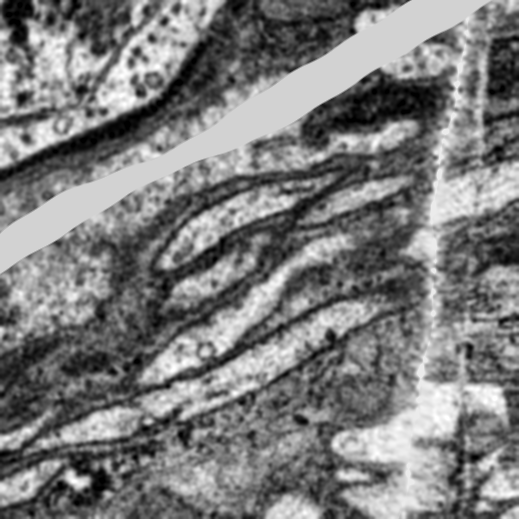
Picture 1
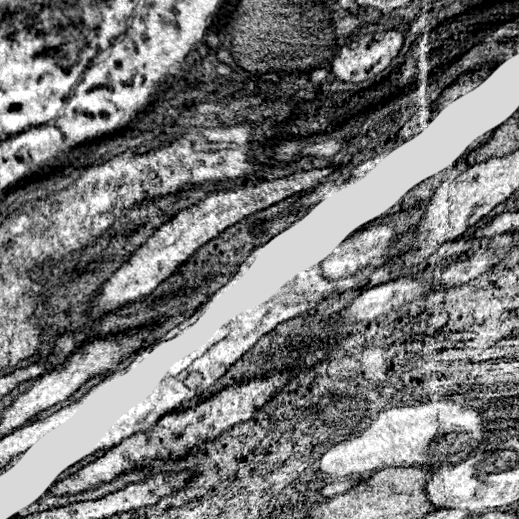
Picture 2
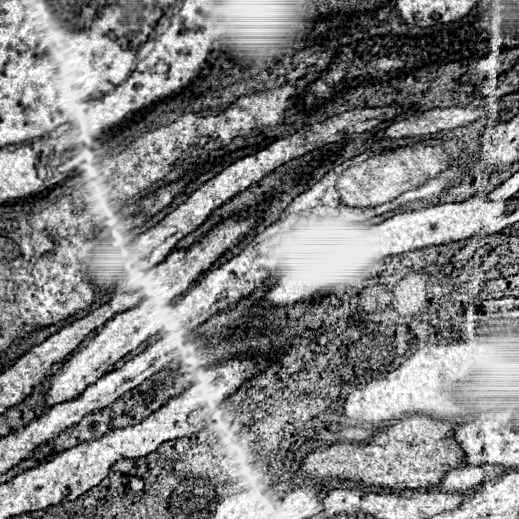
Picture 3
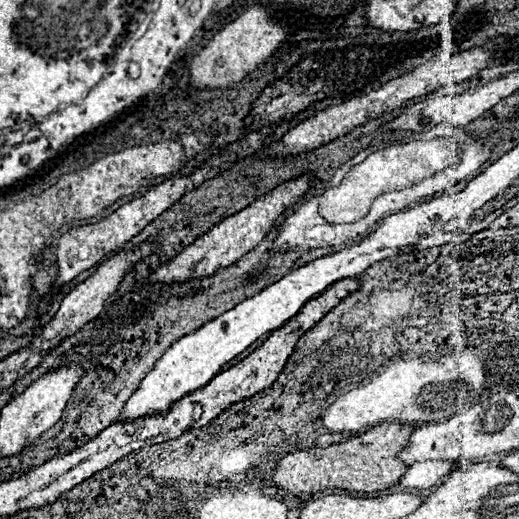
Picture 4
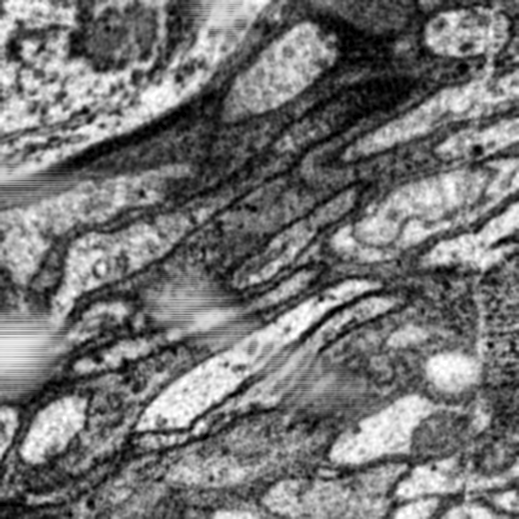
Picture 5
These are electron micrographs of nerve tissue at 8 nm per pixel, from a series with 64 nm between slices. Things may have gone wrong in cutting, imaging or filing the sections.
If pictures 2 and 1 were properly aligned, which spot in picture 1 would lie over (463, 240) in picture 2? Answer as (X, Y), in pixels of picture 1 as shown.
(494, 220)

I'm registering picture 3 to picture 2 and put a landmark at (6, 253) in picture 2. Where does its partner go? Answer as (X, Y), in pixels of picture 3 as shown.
(77, 218)

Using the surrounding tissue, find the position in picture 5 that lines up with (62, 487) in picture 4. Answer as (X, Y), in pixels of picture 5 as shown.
(84, 493)

